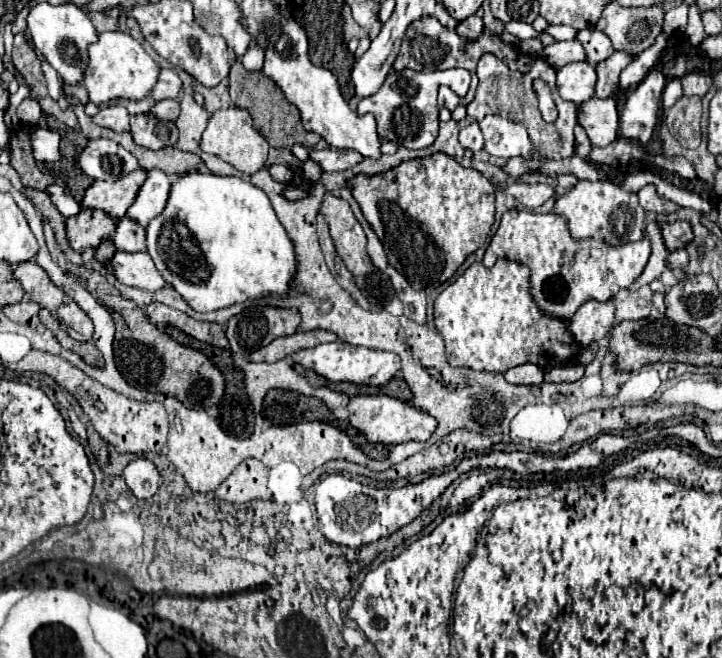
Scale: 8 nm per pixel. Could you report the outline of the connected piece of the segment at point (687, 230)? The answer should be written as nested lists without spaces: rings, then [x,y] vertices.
[[[674,221],[674,223],[664,223],[662,225],[662,237],[666,243],[668,251],[676,251],[686,247],[694,239],[694,231],[690,223],[686,221]]]

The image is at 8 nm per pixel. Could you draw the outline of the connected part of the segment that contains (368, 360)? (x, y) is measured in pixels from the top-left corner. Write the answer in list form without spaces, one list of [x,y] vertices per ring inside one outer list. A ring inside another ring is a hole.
[[[346,341],[322,343],[312,349],[302,349],[292,355],[292,361],[300,363],[306,369],[316,371],[318,375],[326,377],[328,381],[350,381],[350,383],[362,383],[362,385],[384,385],[400,373],[400,357],[396,353],[356,347]]]

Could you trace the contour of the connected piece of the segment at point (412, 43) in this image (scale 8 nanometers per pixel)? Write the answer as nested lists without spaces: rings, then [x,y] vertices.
[[[422,17],[418,21],[414,21],[408,29],[406,35],[402,39],[402,49],[400,55],[394,61],[394,69],[402,71],[402,69],[414,69],[414,71],[438,71],[438,69],[452,69],[452,67],[462,67],[468,69],[472,73],[472,85],[468,95],[462,99],[452,91],[440,91],[438,95],[438,105],[446,107],[448,111],[454,111],[458,105],[468,105],[474,99],[474,91],[478,85],[478,77],[476,77],[476,63],[484,53],[492,53],[496,57],[500,57],[510,69],[516,69],[516,49],[512,45],[506,45],[498,33],[494,33],[492,29],[484,27],[482,35],[474,41],[462,39],[458,37],[458,33],[454,29],[448,29],[444,25],[440,25],[440,21],[436,21],[436,17]]]

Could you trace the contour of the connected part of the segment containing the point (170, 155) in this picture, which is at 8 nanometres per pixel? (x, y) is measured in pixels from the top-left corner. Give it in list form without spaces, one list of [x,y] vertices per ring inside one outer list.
[[[114,133],[114,139],[124,145],[124,149],[128,149],[140,163],[140,167],[144,167],[146,171],[152,171],[152,169],[160,169],[168,175],[174,175],[174,177],[182,177],[190,171],[198,171],[198,165],[202,163],[202,159],[194,153],[184,153],[176,147],[166,147],[166,149],[160,149],[160,151],[150,151],[146,147],[140,147],[134,143],[132,135],[130,133],[124,133],[122,139],[118,133]]]

